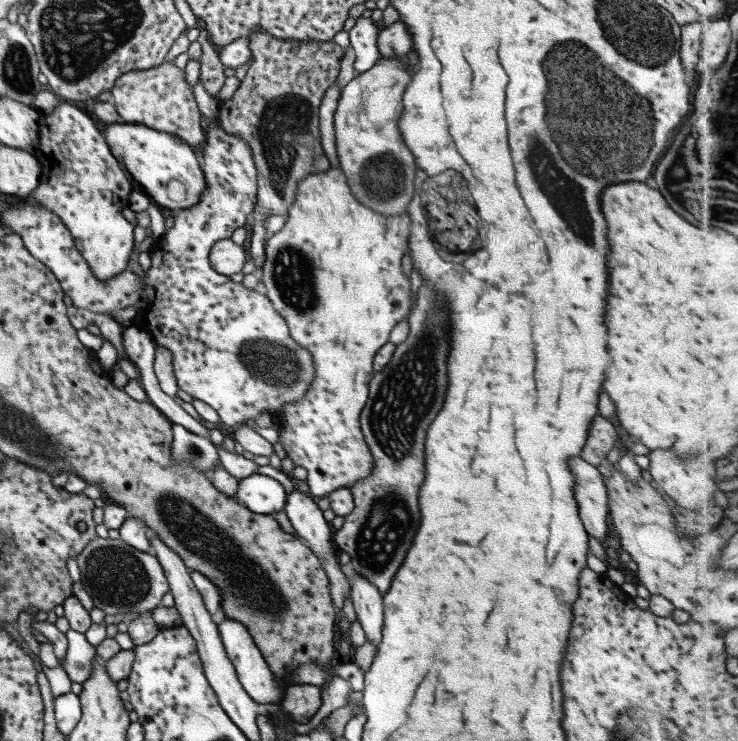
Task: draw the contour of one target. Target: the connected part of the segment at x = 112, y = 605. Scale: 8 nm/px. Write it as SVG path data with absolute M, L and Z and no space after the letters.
M95 537L76 554L79 584L89 595L94 608L105 615L131 615L153 612L161 606L161 598L168 591L168 582L154 555L137 550L120 538Z

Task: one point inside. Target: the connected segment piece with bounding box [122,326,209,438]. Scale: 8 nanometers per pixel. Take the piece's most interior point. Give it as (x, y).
(139, 349)

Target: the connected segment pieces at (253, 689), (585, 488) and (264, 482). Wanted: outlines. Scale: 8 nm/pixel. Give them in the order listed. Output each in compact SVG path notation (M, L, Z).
M222 618L217 625L217 631L227 659L231 662L243 690L253 699L253 702L276 704L282 696L282 689L274 681L274 675L271 674L271 670L267 667L260 650L256 647L251 637L249 637L247 630L239 622L235 622L235 620Z
M569 457L567 466L573 477L572 493L577 514L585 532L599 542L607 532L607 491L602 476L581 457Z
M255 473L238 480L235 498L255 514L273 515L284 506L286 492L278 481Z

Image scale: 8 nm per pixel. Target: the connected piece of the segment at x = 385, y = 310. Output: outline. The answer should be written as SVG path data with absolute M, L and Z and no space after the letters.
M331 167L323 172L307 175L303 180L297 182L293 202L288 206L286 212L286 219L283 226L272 236L264 242L265 246L265 260L263 260L260 268L259 278L261 280L262 293L269 299L273 308L284 318L287 323L289 334L291 338L299 344L300 347L305 347L312 358L314 368L314 379L309 386L307 393L303 398L296 400L296 402L286 402L284 406L280 406L281 422L272 422L270 428L262 428L258 433L269 442L279 444L296 467L299 465L307 471L307 478L305 480L308 485L308 494L314 499L325 496L328 492L336 488L349 487L356 481L365 478L372 469L373 461L369 454L369 449L365 442L363 442L363 435L360 431L359 415L365 401L368 397L368 382L374 375L372 369L372 358L374 354L388 341L389 332L391 328L397 324L410 310L411 291L409 291L409 279L406 277L404 270L401 268L402 258L407 251L409 227L411 226L411 219L408 212L403 211L401 214L395 216L384 215L377 211L371 210L364 204L361 204L349 192L349 186L345 180L343 171L337 167Z

